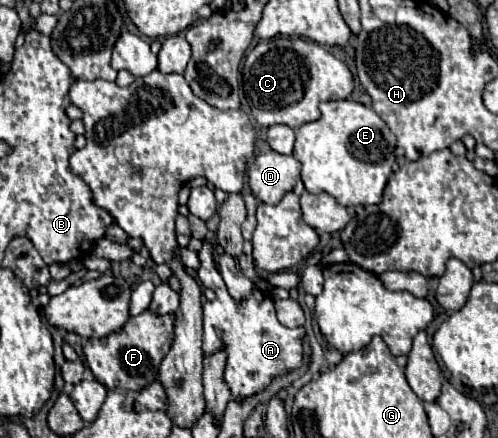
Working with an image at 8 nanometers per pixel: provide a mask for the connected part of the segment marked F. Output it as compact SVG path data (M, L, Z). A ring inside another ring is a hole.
M148 311L138 317L130 317L126 325L102 339L84 339L84 361L98 383L112 391L140 391L148 383L156 381L162 357L172 347L172 315L156 317Z

